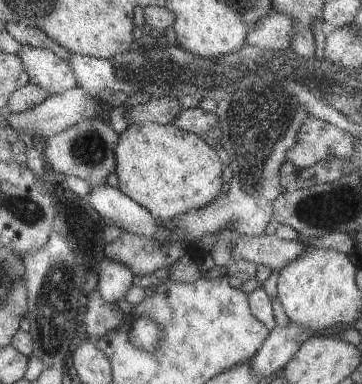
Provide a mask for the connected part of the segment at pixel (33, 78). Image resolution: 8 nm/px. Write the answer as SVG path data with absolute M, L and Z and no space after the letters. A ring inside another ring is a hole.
M21 46L17 55L21 58L28 83L42 87L50 94L62 94L77 86L75 74L67 61L45 48Z

